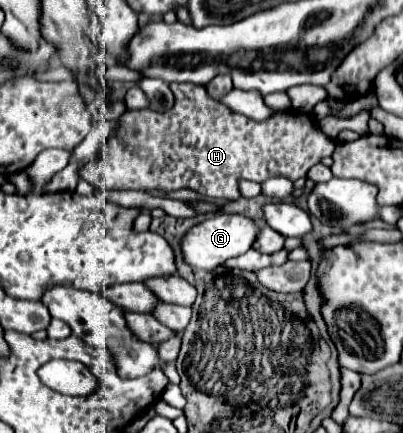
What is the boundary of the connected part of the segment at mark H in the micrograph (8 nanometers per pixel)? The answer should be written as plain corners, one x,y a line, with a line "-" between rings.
170,83
176,103
168,113
152,111
126,111
122,127
108,139
108,151
102,159
90,161
80,169
80,177
86,179
96,189
134,189
134,191
162,191
170,193
176,189
194,189
202,195
214,199
236,201
240,199
240,179
262,183
270,175
286,175
290,179
300,179
310,167
320,163
324,157
332,157
336,143
322,133
318,121
308,113
296,111
276,111
266,121
252,121
246,115
232,113
220,101
208,97
204,85
194,83

